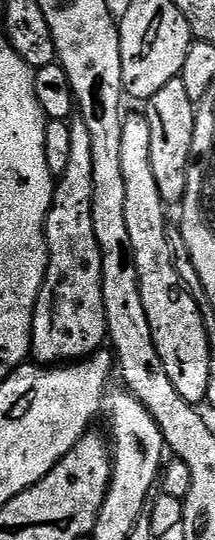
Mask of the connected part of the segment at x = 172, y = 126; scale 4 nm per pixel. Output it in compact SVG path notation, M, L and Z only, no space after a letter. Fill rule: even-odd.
M178 78L165 82L157 94L145 104L149 122L149 162L153 162L153 178L157 178L157 190L161 190L164 205L178 205L187 192L187 167L191 165L193 130L197 101L189 98L185 82Z

